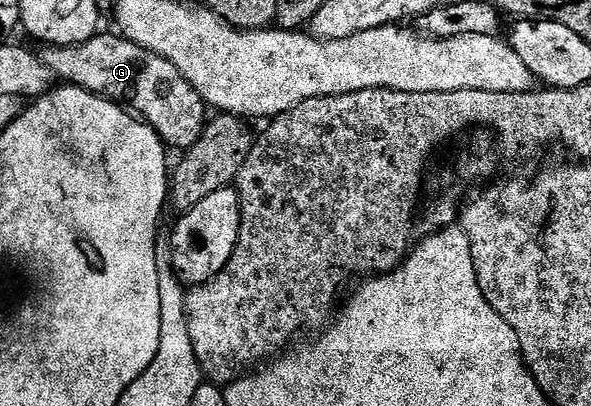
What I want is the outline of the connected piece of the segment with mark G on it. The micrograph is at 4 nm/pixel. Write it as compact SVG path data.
M99 33L86 43L67 47L47 46L44 58L48 69L63 84L82 87L133 109L150 124L167 148L189 149L196 145L208 122L208 108L200 93L192 89L172 61L136 45L131 39L122 38L121 34L113 34Z

